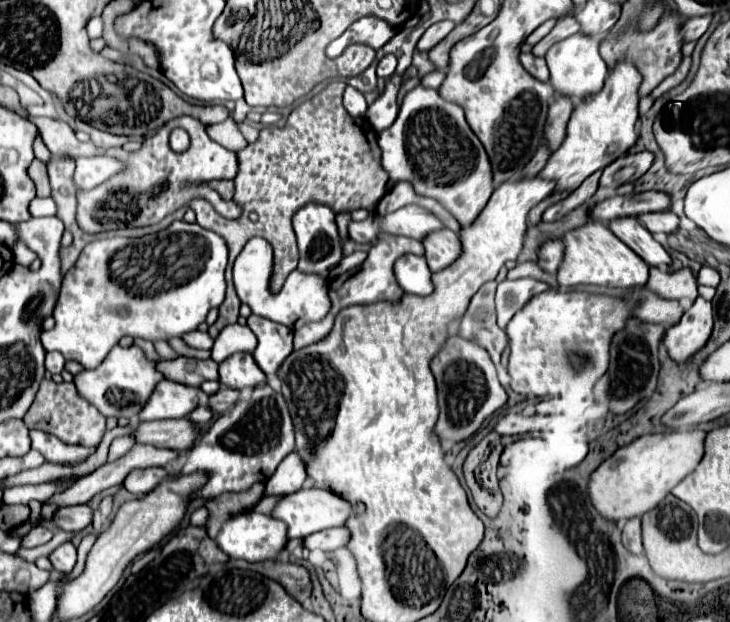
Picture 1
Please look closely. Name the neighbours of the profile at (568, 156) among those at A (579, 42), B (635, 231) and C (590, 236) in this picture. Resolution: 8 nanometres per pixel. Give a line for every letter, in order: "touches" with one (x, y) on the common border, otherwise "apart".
A: touches (597, 91)
B: apart
C: apart

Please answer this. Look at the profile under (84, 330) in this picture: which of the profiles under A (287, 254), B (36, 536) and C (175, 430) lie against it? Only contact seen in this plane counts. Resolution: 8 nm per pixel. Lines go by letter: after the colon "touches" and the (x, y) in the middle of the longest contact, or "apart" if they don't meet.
A: touches (228, 256)
B: apart
C: apart

